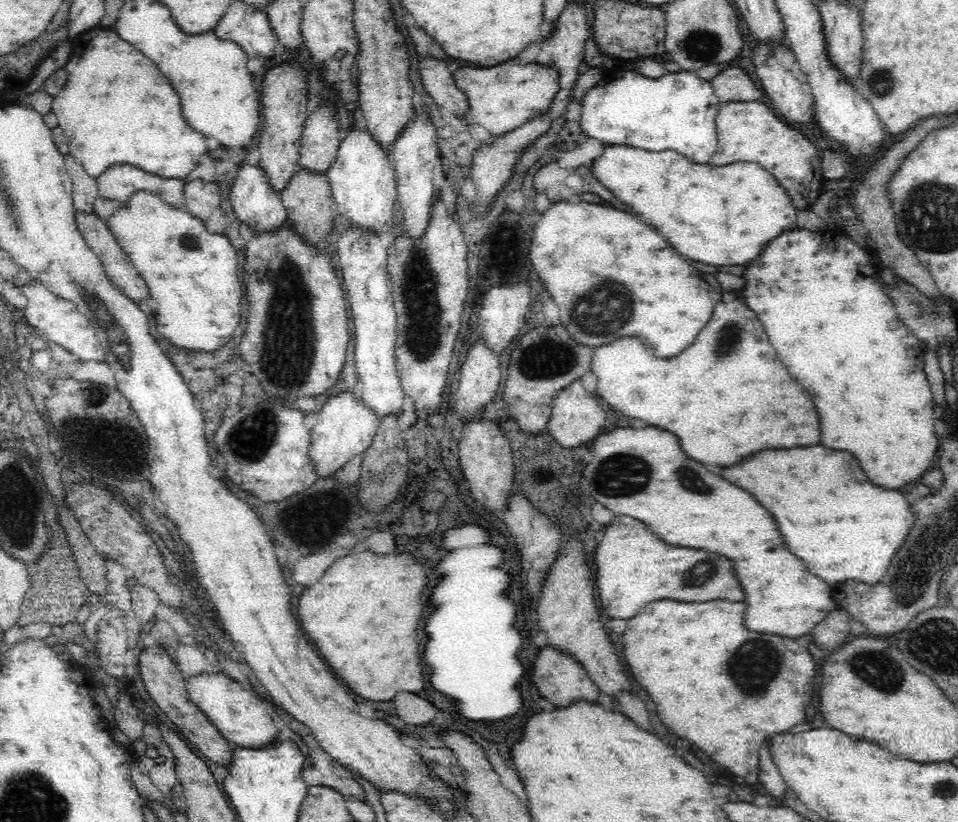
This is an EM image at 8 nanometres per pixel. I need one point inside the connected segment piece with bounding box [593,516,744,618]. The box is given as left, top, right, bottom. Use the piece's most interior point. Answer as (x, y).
(633, 567)

